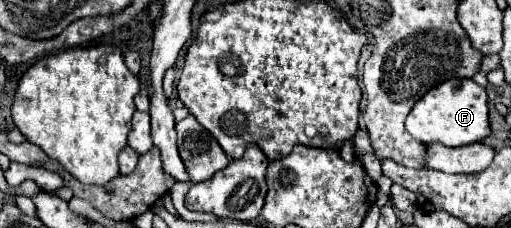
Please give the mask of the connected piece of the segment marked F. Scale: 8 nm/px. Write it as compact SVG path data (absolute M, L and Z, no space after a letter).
M468 78L442 82L414 104L412 112L406 118L406 130L422 144L440 142L444 146L456 148L482 142L490 134L486 90Z

